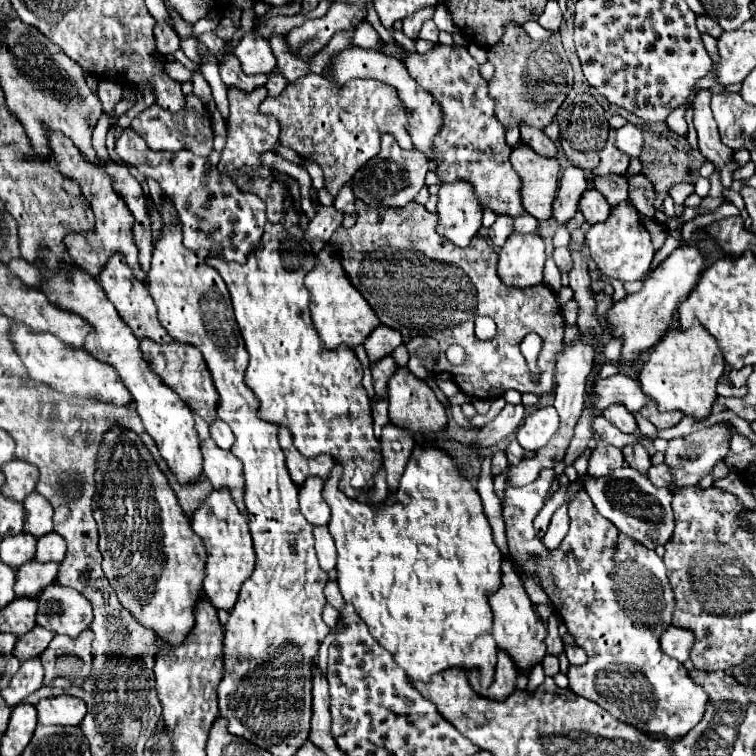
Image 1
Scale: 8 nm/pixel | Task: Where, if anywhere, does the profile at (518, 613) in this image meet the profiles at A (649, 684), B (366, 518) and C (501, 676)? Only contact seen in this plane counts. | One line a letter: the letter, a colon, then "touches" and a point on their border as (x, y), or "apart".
A: touches (515, 566)
B: touches (490, 606)
C: touches (510, 657)

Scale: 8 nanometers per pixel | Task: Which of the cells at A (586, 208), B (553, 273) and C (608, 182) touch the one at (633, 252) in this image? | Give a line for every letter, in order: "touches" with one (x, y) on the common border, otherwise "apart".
A: touches (605, 219)
B: apart
C: touches (620, 202)

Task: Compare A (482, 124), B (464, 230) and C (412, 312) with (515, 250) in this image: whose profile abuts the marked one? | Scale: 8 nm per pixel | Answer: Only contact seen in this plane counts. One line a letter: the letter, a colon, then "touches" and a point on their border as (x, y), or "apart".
A: touches (526, 233)
B: apart
C: touches (506, 283)

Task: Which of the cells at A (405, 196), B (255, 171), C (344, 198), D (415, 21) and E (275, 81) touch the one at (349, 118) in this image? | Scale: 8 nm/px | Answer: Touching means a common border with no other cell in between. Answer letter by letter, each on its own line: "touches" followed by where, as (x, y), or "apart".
A: touches (379, 150)
B: touches (272, 115)
C: touches (340, 188)
D: apart
E: touches (279, 93)

